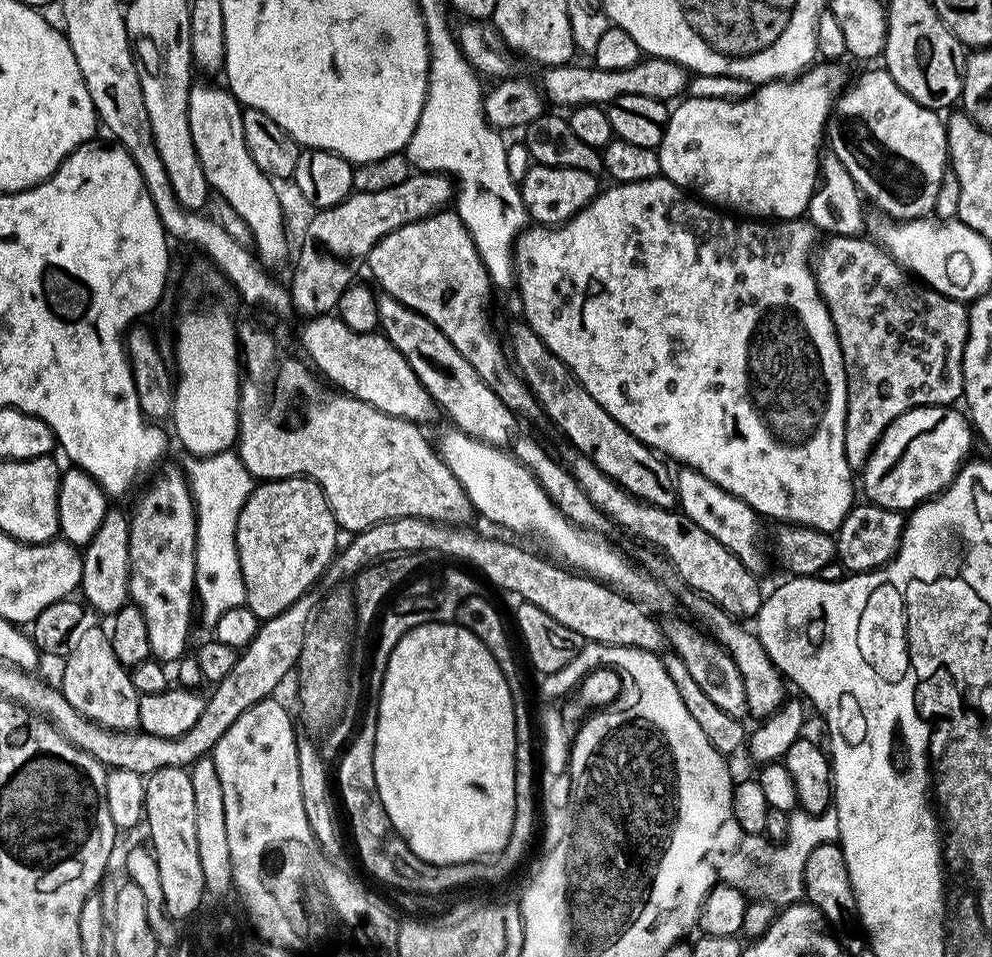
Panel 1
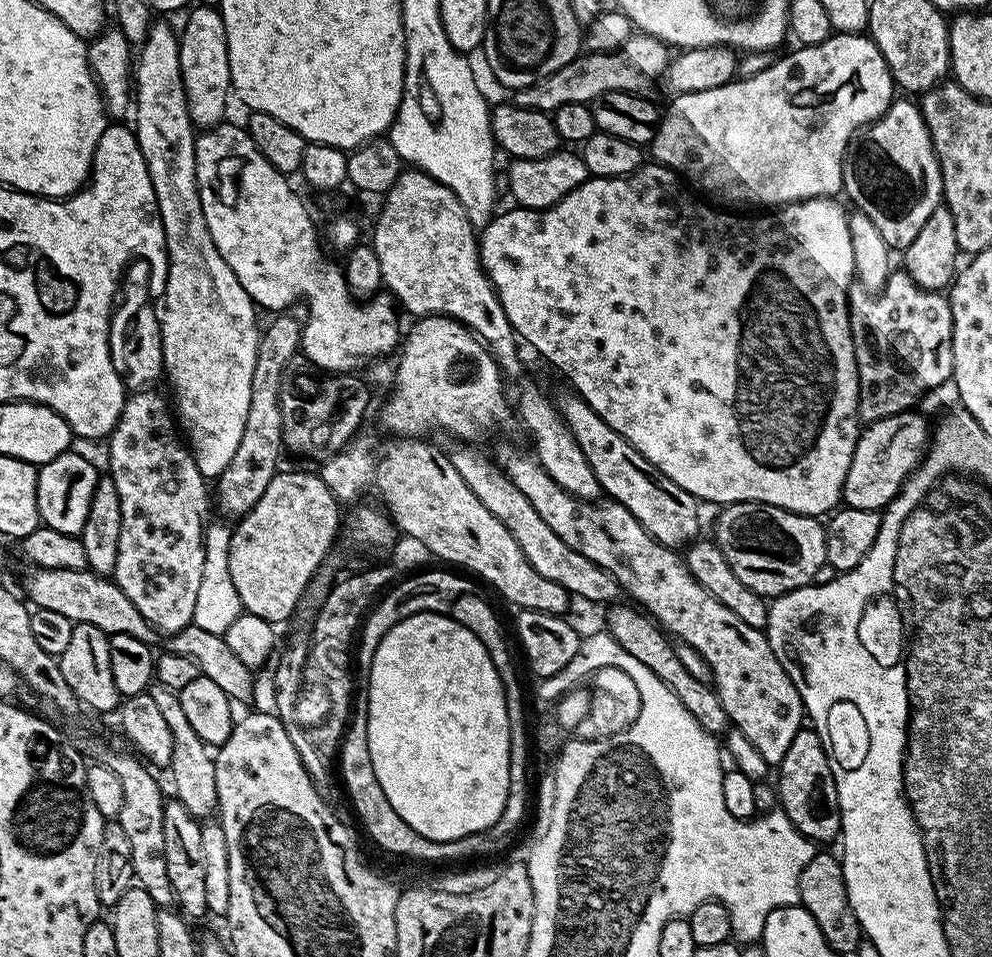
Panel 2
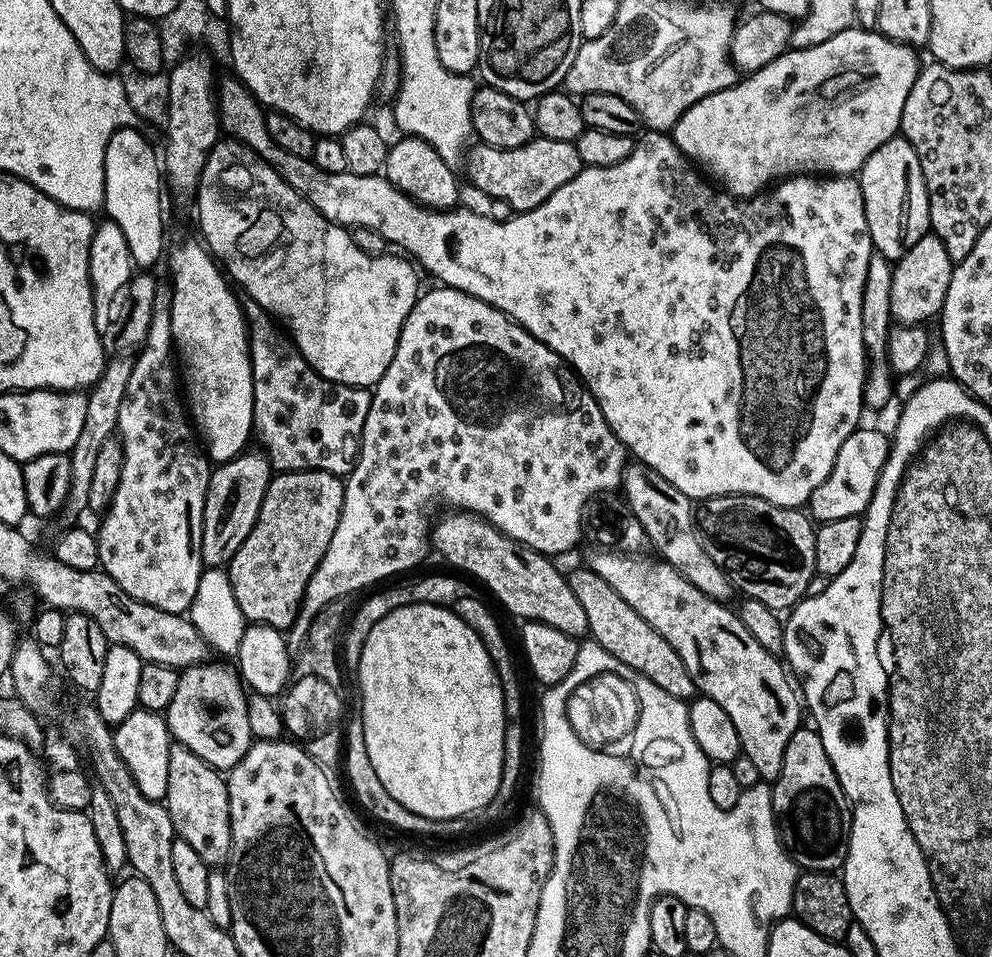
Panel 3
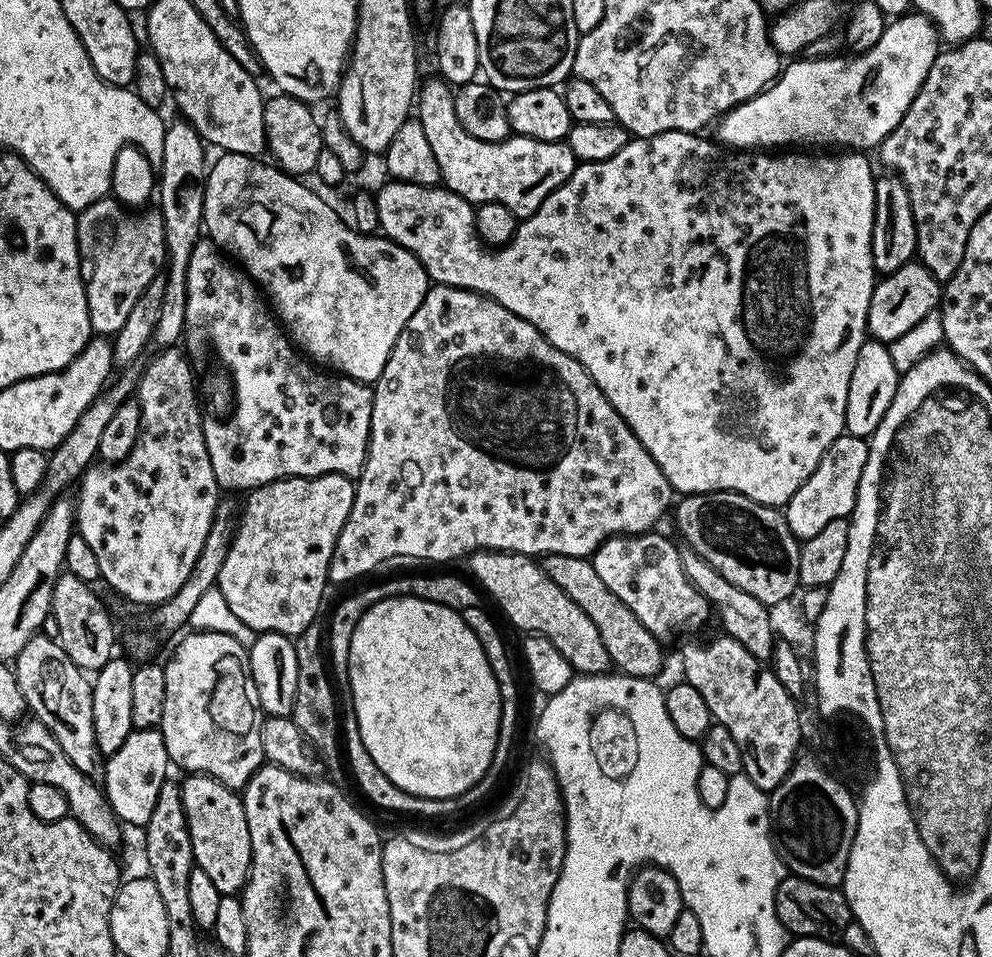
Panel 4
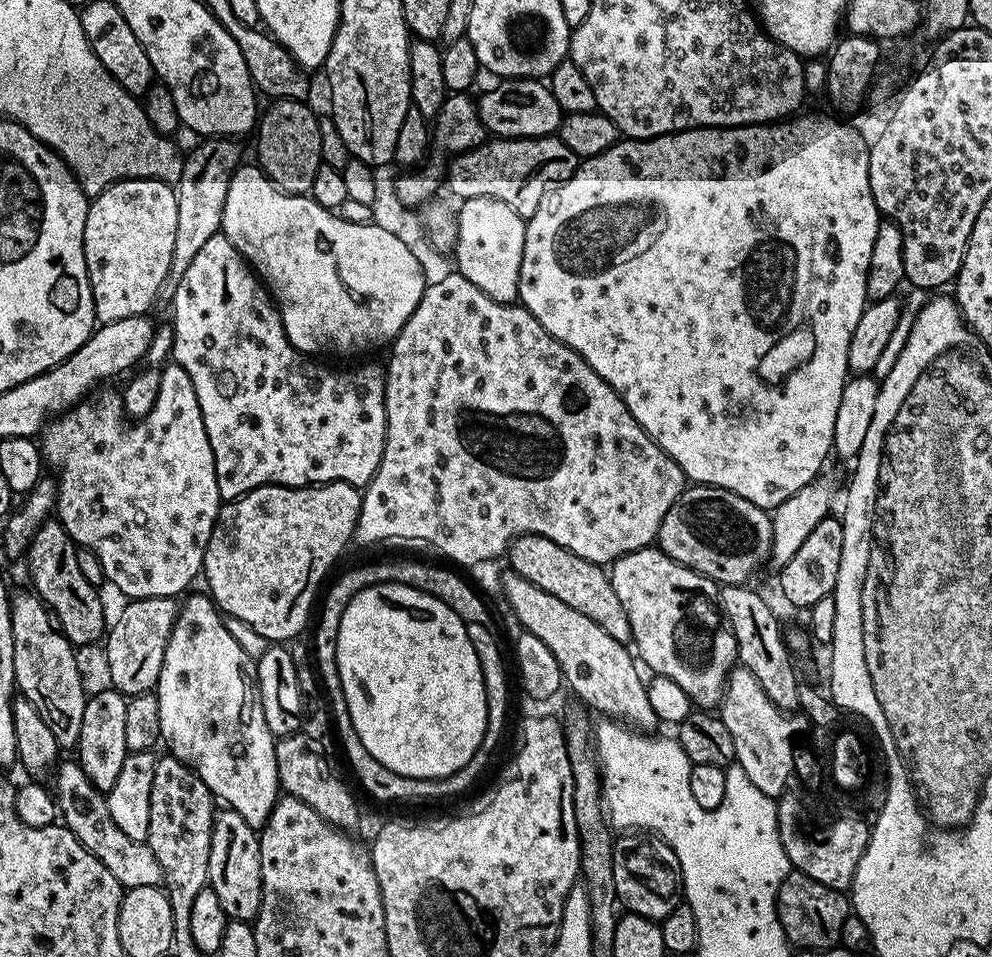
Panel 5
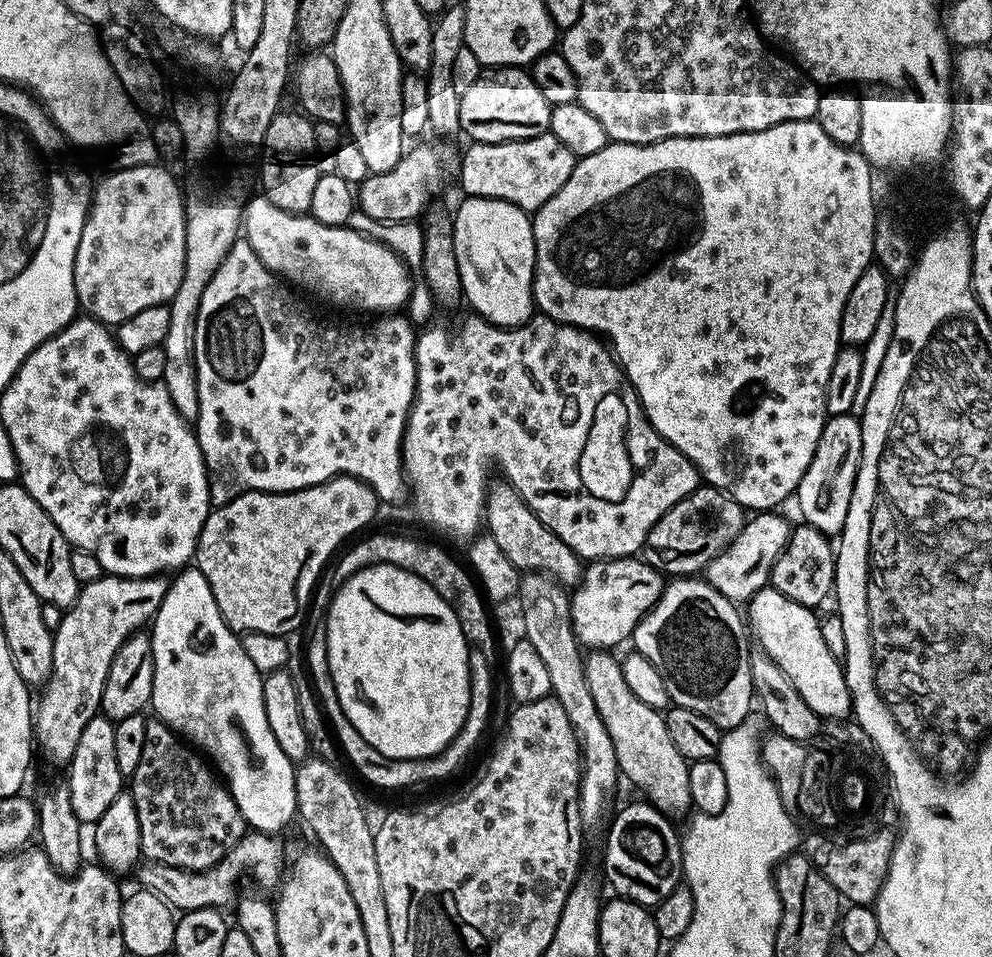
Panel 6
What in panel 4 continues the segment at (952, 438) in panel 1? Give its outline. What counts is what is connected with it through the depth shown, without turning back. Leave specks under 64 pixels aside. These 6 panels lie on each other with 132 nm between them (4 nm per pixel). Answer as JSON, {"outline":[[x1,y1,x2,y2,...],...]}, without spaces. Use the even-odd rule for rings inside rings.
{"outline":[[842,434,828,447,810,478,806,478,804,485,783,505,784,517,797,540,803,542,814,538,814,534,829,522,851,517,867,457,868,440,862,436]]}

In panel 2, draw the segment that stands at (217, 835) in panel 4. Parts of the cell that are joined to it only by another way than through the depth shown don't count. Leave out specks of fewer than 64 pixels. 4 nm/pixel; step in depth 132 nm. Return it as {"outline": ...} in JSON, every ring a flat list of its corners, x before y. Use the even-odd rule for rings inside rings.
{"outline":[[153,683,149,687,148,696,154,698,154,703,158,705,158,711,162,713,162,718,166,721,166,727,170,730,170,738,174,740,174,754,170,754,170,762,167,771,172,772,172,788,175,799,186,806,186,810,197,818,208,818,217,811,218,786,214,782,214,766,216,761,209,745,205,744,198,734,194,734,194,726,190,726,190,721,186,718,186,713,182,710,182,702,179,695,166,686]]}

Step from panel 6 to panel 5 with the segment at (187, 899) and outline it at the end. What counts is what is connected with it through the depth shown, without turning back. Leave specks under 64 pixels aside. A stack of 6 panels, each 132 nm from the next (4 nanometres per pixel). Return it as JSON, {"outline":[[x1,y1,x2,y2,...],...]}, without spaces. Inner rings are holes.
{"outline":[[75,759,62,764,55,769,54,799,63,827,70,829,74,838,78,838,78,842,82,842,82,846,86,846,86,850,90,850,90,854,94,854,94,858,98,858,98,862,102,862,102,866,118,878,121,889,159,885,164,879,164,872,158,866,158,858,154,858,150,846,145,841,126,838,122,830,114,826,108,814,105,793,93,787]]}

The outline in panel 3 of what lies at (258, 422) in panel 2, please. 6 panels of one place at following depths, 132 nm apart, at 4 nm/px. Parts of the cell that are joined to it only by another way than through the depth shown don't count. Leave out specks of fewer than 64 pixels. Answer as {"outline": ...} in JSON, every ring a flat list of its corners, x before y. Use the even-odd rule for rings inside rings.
{"outline":[[245,450,239,452,232,460,224,464,216,464,209,471,206,486,206,502,202,510,202,562,205,568,224,568,238,554,238,549,246,538,250,538,250,530,254,530,254,522,258,518,258,510,262,510,262,498,266,498,266,490,274,475,267,452,263,450]]}

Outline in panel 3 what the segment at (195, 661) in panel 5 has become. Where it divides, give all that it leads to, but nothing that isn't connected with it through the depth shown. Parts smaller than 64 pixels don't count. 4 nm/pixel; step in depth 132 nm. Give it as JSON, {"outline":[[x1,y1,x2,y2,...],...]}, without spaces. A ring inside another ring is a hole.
{"outline":[[194,664,180,672,178,690,174,702,166,713,168,730,177,744,186,746,202,762,217,770,231,770,254,743,248,713,249,693,246,685,235,671,224,664]]}

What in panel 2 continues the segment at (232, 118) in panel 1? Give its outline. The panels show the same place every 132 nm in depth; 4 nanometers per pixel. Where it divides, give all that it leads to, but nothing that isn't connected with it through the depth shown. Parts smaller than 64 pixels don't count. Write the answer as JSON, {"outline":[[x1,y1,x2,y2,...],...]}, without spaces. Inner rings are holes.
{"outline":[[221,122,214,128,201,131,196,138,196,181,198,182,198,190,202,198,202,214,206,214,206,226,210,230,210,238,214,238,214,246,218,246,218,254,222,254,222,258,226,258,226,266,230,266,230,270,234,270,234,278,238,278,238,282,242,282,242,290,246,290,246,294,250,294,252,303,261,309,269,308,269,313,280,314,285,310,291,309,288,307,291,304,298,303,299,300,305,300,308,303,308,320,306,316,300,333,300,347,303,355,308,355,305,356,307,363,315,364,317,368,333,374,348,374,356,370,359,364,366,363,365,365,367,365,377,358,384,358,384,355,392,347,394,347,393,349,397,347,398,341,402,336,402,328,400,332,399,326,396,325,398,308,394,303,393,297,388,294,377,294,367,302,360,303,357,301,351,290,346,286,343,267,339,263,331,264,324,257,325,249,322,247,321,233,318,231,318,228,316,232,316,224,312,221,312,216,308,213,307,206,300,201,299,194,288,185,289,177,274,166,270,166,270,162,266,162,266,158,258,150,258,146,254,146,254,138,250,138,247,127,240,125,239,128,236,124,228,123]]}

